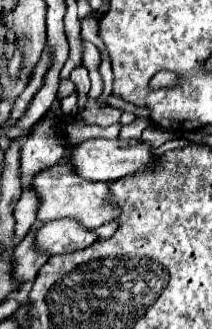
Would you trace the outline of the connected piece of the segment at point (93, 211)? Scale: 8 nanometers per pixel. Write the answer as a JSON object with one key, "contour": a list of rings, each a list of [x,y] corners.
{"contour":[[[52,165],[32,179],[32,191],[38,195],[40,205],[36,211],[38,223],[48,223],[54,219],[76,219],[82,227],[92,229],[100,227],[118,217],[118,209],[110,205],[108,199],[108,183],[106,181],[88,181],[70,171],[66,165]]]}

